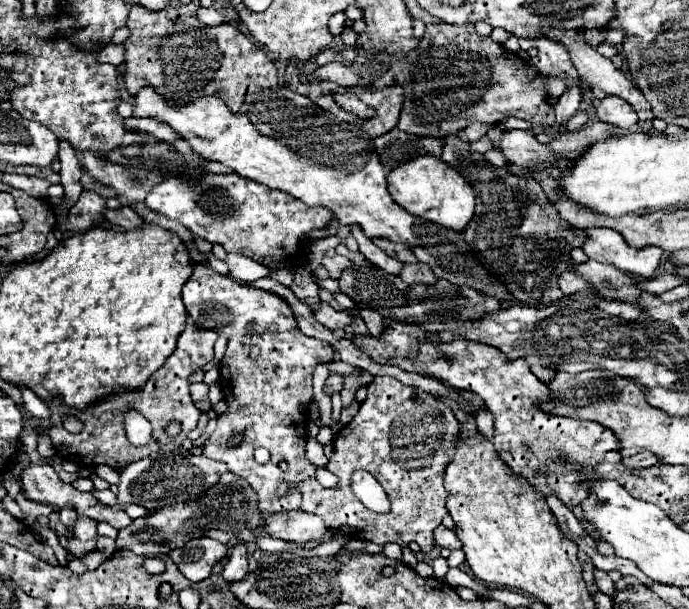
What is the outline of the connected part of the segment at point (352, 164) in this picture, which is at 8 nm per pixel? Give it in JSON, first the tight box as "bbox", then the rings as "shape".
{"bbox":[132,86,508,300],"shape":[[[152,86],[140,88],[132,100],[134,116],[166,122],[204,160],[216,160],[236,174],[282,190],[308,206],[326,206],[342,224],[362,226],[368,238],[388,238],[408,244],[416,258],[432,268],[436,278],[446,278],[460,286],[474,286],[498,300],[508,300],[508,290],[474,262],[462,234],[412,216],[392,200],[384,188],[388,172],[382,170],[372,138],[354,124],[322,110],[306,96],[288,88],[284,88],[284,94],[262,90],[254,94],[254,102],[246,102],[236,114],[230,112],[218,96],[174,104],[162,98]]]}

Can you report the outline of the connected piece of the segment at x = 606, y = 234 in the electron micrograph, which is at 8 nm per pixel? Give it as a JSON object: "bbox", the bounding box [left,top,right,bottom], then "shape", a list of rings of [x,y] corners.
{"bbox":[582,228,664,280],"shape":[[[590,228],[586,230],[586,234],[588,234],[588,242],[582,246],[582,250],[592,260],[602,264],[612,264],[618,270],[644,280],[656,276],[664,250],[658,250],[654,246],[632,248],[624,242],[624,238],[618,232],[610,228]]]}

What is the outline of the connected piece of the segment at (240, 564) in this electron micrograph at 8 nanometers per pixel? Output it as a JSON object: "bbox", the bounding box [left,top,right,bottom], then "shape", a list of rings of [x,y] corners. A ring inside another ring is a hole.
{"bbox":[222,542,250,582],"shape":[[[238,542],[230,548],[228,562],[222,568],[222,576],[228,578],[228,582],[234,582],[234,580],[244,578],[248,572],[250,572],[250,568],[248,568],[248,546],[246,546],[246,542]]]}

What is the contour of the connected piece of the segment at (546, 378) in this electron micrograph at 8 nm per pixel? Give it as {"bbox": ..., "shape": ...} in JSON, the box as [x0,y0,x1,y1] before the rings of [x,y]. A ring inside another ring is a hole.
{"bbox":[532,364,556,384],"shape":[[[532,364],[532,372],[534,372],[544,384],[550,384],[552,378],[554,378],[554,374],[556,374],[556,370],[546,368],[546,366],[542,366],[542,364]]]}

